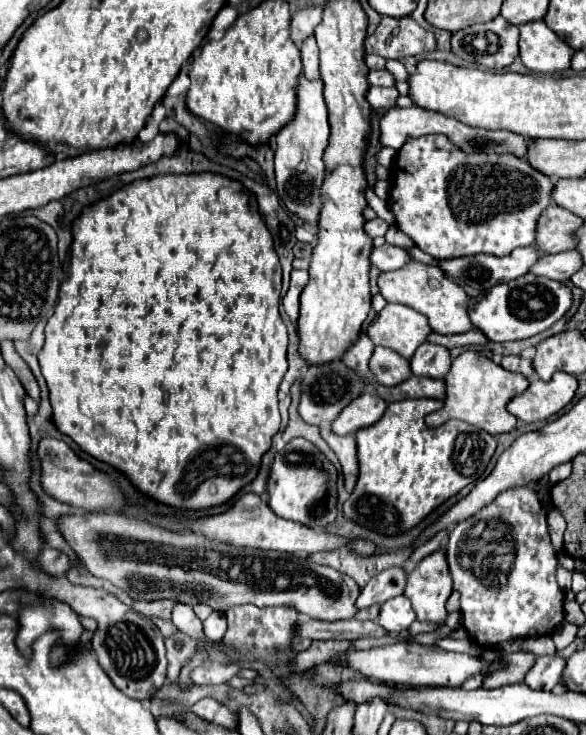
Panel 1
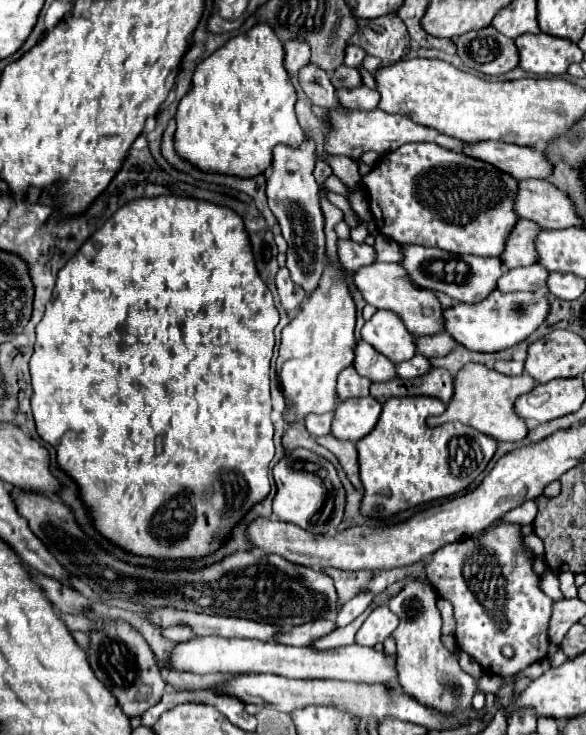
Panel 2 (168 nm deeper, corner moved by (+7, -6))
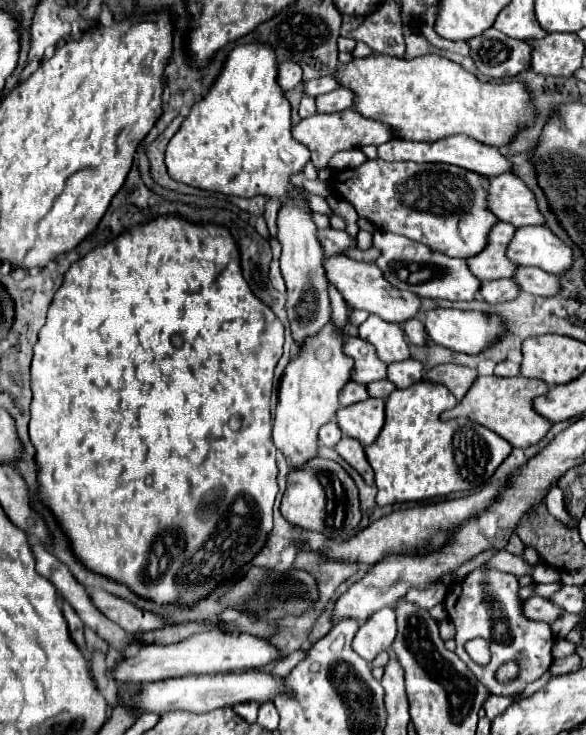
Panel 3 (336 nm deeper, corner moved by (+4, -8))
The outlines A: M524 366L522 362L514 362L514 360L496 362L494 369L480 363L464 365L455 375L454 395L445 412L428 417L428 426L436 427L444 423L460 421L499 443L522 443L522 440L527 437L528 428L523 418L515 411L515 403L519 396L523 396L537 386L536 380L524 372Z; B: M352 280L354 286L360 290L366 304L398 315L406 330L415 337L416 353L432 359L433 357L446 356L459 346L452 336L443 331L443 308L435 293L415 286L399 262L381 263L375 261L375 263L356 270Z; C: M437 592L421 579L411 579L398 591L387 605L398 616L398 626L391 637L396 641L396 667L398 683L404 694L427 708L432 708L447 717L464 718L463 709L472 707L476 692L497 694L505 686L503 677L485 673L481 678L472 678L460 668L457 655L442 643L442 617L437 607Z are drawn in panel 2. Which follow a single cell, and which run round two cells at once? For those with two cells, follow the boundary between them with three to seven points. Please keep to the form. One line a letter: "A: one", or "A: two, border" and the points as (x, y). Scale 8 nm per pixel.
A: two, border (492, 369), (510, 375), (524, 372)
B: two, border (442, 331), (428, 335), (415, 337)
C: one

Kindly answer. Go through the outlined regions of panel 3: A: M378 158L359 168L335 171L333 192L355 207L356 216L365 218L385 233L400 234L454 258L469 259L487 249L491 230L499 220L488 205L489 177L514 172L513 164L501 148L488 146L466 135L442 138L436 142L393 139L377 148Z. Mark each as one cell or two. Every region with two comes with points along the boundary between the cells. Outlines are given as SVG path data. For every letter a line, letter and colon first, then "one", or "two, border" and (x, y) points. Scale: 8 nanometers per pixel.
A: two, border (378, 157), (387, 161), (412, 160), (418, 162), (451, 163), (488, 177)

